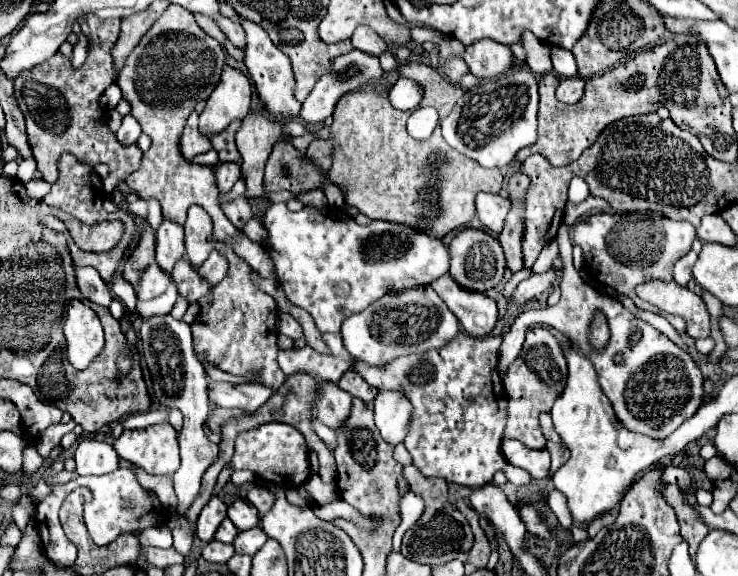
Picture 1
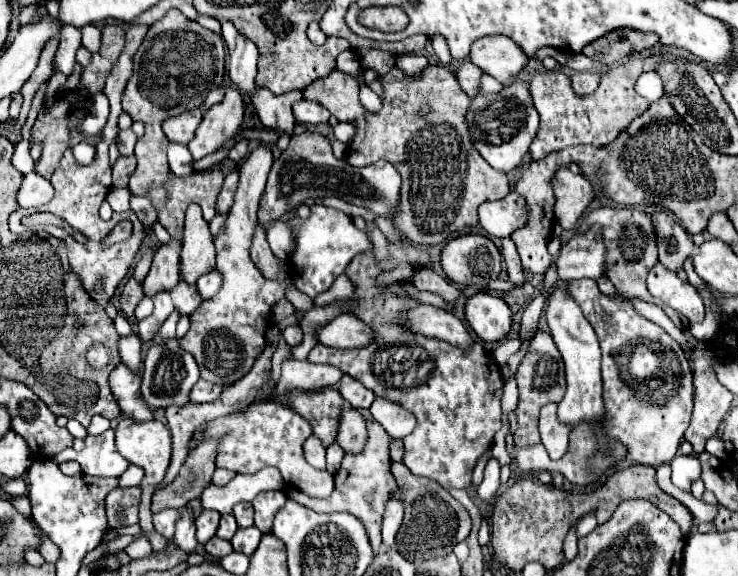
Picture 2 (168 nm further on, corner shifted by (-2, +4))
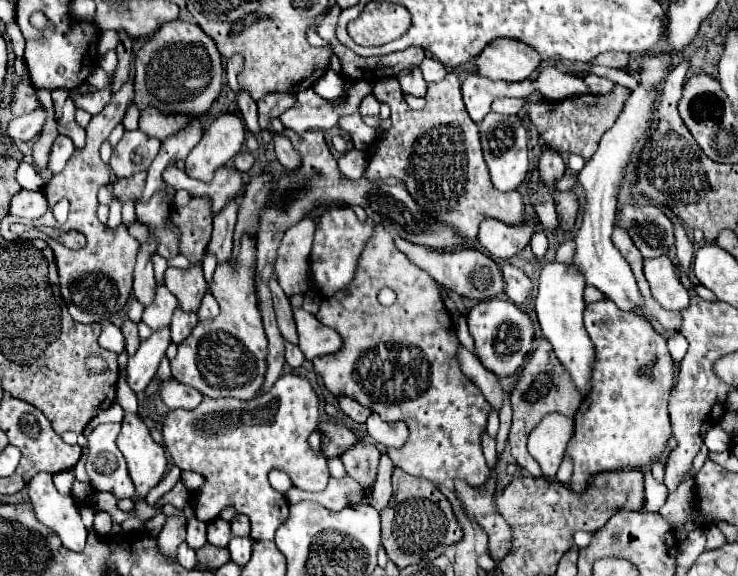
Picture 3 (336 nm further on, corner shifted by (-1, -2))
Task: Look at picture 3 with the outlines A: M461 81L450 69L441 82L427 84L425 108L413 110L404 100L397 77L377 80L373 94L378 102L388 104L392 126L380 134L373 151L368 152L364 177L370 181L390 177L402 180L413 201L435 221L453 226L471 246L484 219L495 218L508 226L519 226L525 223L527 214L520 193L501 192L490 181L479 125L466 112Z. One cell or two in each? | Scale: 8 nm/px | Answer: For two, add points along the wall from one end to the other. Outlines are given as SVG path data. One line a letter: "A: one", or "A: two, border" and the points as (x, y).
A: one

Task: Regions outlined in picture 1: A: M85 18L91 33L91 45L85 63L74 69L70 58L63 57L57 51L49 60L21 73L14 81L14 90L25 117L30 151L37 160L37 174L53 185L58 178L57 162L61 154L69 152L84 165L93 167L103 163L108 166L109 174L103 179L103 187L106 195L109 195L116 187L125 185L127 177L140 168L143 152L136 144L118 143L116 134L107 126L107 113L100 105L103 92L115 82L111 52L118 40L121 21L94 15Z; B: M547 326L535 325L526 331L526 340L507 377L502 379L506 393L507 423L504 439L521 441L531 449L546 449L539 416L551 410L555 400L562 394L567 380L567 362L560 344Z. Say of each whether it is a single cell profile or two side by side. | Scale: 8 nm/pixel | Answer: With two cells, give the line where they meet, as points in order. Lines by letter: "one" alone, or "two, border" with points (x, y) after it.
A: one
B: one

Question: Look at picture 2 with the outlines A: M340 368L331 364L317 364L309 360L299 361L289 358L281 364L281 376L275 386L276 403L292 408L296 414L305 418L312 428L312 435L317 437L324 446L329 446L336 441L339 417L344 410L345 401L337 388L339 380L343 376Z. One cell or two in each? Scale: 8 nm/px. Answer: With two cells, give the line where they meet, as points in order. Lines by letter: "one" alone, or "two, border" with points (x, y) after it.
A: two, border (336, 387), (321, 386), (310, 390), (290, 389), (277, 394)

